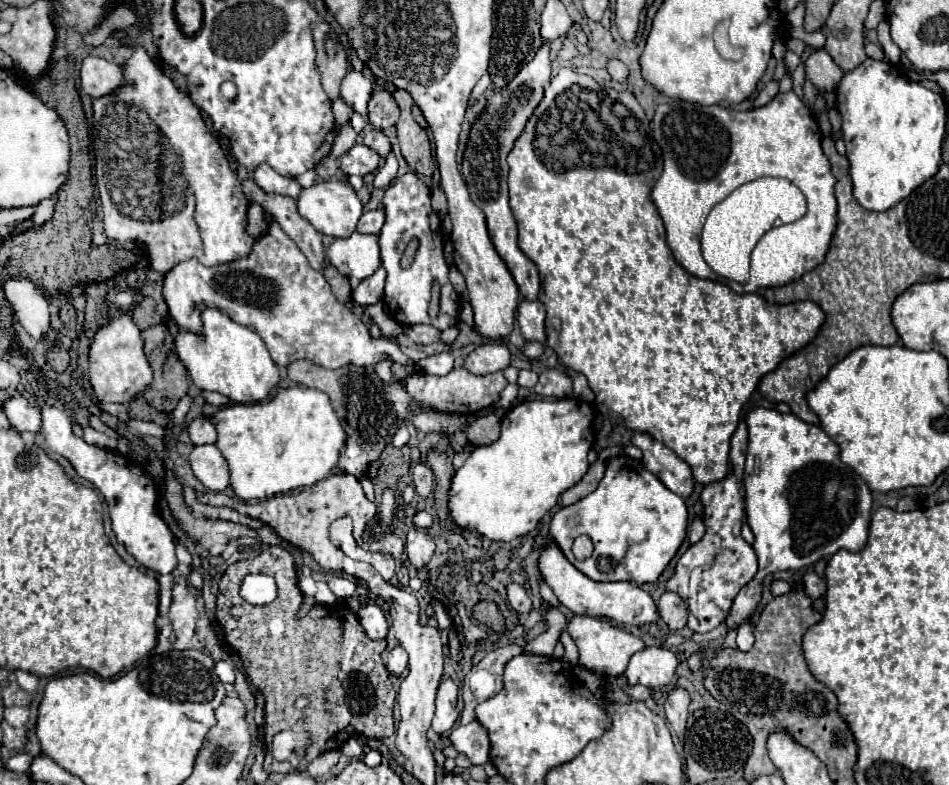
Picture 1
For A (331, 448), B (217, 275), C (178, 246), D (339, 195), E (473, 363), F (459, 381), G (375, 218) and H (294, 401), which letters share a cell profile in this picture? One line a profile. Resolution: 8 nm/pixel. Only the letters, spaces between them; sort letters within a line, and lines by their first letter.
A H
B
C
D
E
F
G

